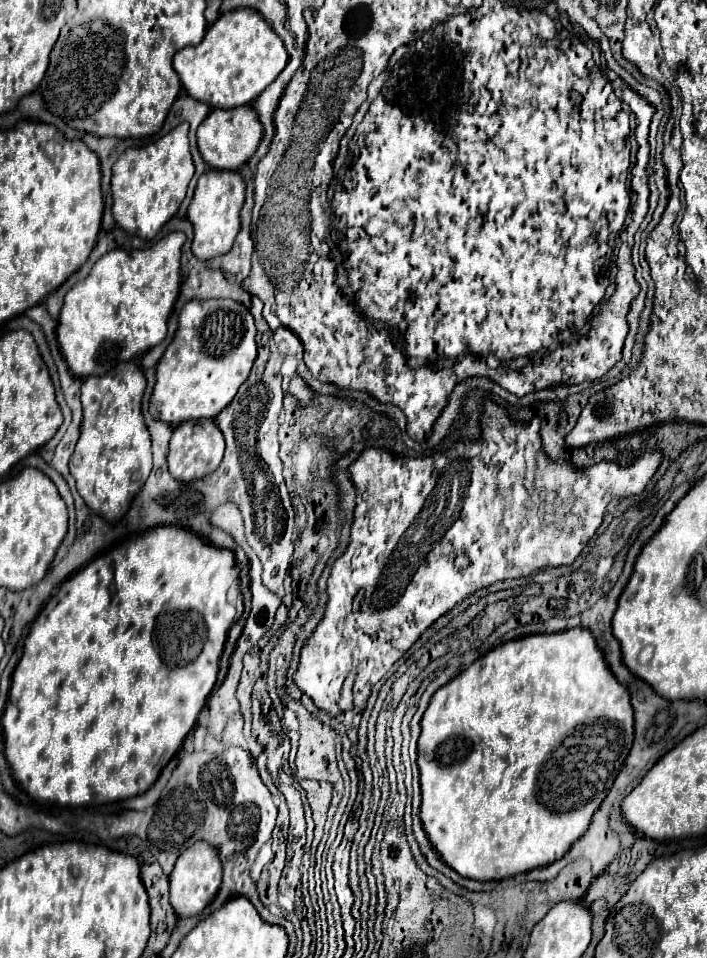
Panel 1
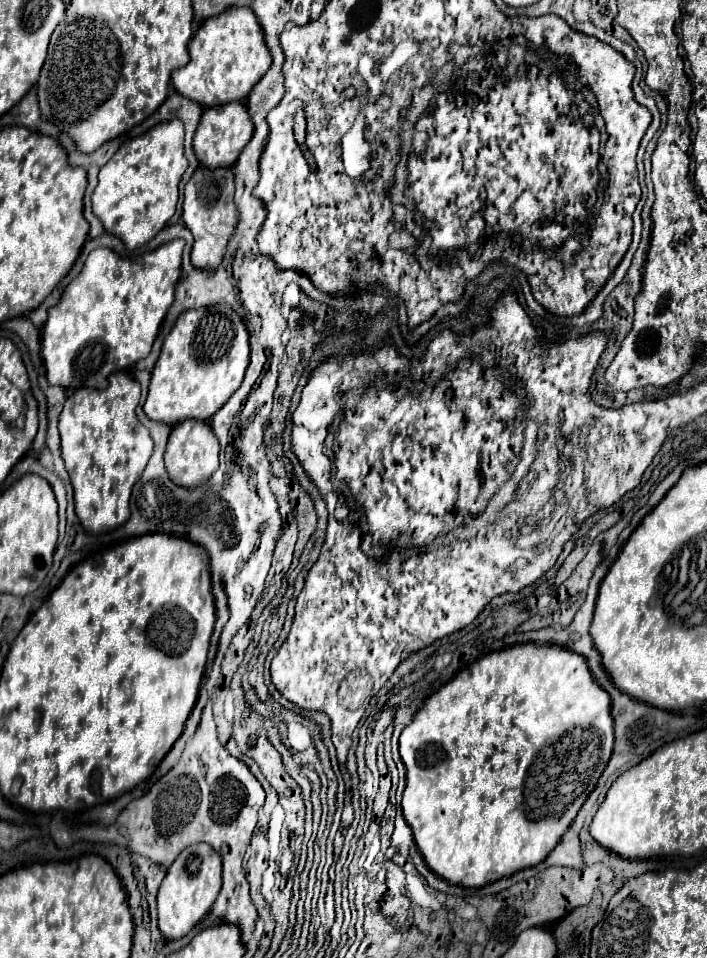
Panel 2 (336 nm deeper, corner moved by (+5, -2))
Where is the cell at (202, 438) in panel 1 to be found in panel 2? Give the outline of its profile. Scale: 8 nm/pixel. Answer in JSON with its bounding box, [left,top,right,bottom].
[164,420,218,488]

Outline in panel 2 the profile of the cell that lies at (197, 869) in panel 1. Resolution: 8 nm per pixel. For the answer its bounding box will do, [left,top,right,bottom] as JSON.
[158,844,222,940]

